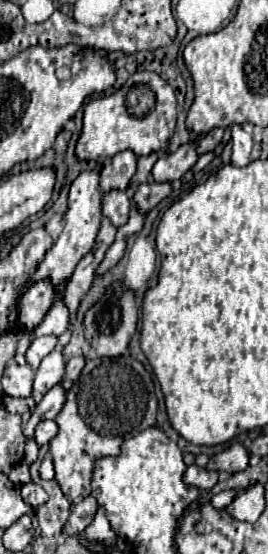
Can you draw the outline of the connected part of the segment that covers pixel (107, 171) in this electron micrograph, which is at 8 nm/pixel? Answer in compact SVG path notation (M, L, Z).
M126 150L126 152L118 152L110 166L102 168L100 174L100 188L102 192L112 192L112 190L126 190L130 184L130 178L136 172L136 156L134 152Z

